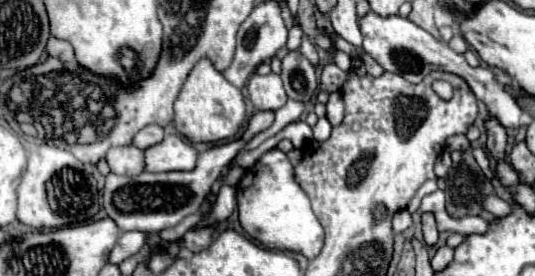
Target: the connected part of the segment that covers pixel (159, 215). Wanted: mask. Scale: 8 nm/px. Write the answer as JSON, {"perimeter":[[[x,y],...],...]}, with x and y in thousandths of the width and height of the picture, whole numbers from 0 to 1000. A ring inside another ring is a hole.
{"perimeter":[[[479,406],[464,442],[456,500],[400,529],[400,536],[370,558],[366,601],[351,623],[303,623],[303,630],[262,623],[258,638],[221,638],[221,630],[206,623],[198,638],[198,674],[194,674],[198,775],[217,804],[224,841],[247,841],[247,833],[299,841],[310,826],[325,826],[351,775],[363,775],[374,761],[396,667],[411,645],[415,616],[426,601],[426,587],[437,572],[437,558],[445,558],[445,543],[456,536],[471,493],[505,464],[508,442],[512,442],[512,406]]]}

